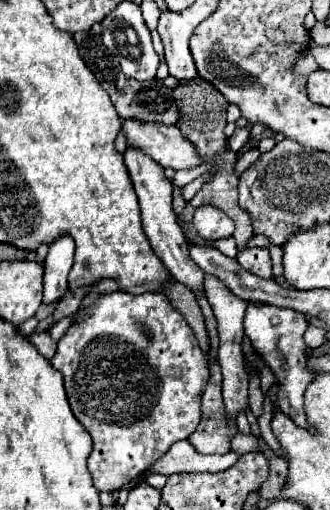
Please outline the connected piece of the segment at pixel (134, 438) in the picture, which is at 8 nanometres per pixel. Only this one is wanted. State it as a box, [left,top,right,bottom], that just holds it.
[51,290,209,492]

